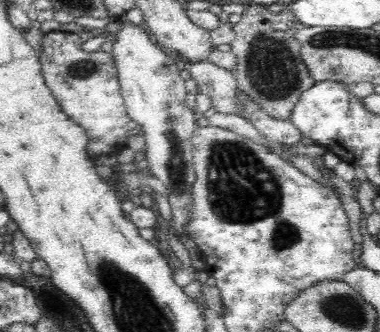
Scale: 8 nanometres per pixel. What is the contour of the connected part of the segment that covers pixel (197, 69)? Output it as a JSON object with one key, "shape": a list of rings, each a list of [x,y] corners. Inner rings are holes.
{"shape":[[[198,62],[187,66],[192,80],[196,82],[198,93],[211,97],[214,110],[218,113],[237,114],[234,93],[238,92],[238,82],[234,73],[212,62]]]}

